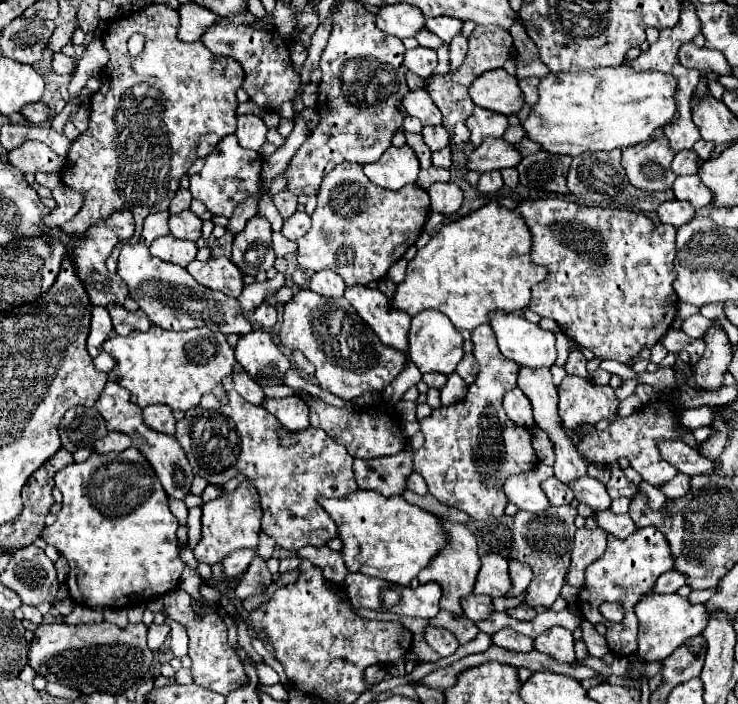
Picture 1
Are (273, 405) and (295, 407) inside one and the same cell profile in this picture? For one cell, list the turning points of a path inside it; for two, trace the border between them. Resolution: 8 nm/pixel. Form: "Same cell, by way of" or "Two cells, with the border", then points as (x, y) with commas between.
Same cell, by way of (284, 405)

